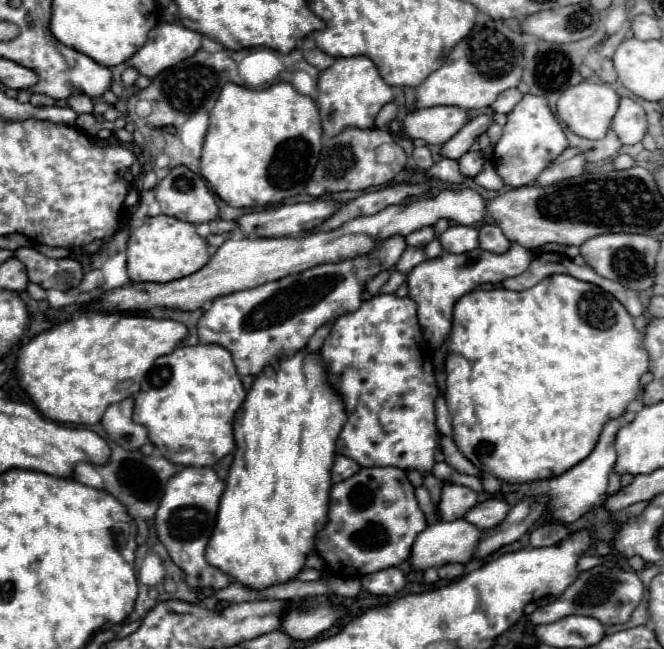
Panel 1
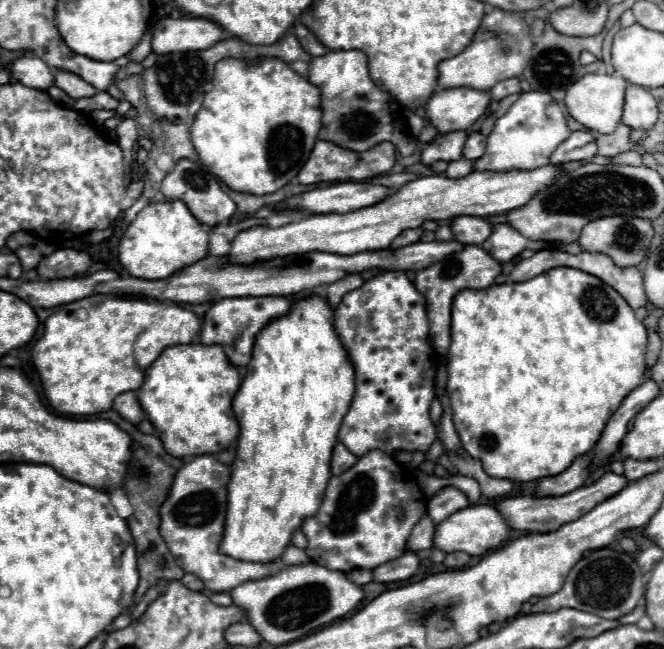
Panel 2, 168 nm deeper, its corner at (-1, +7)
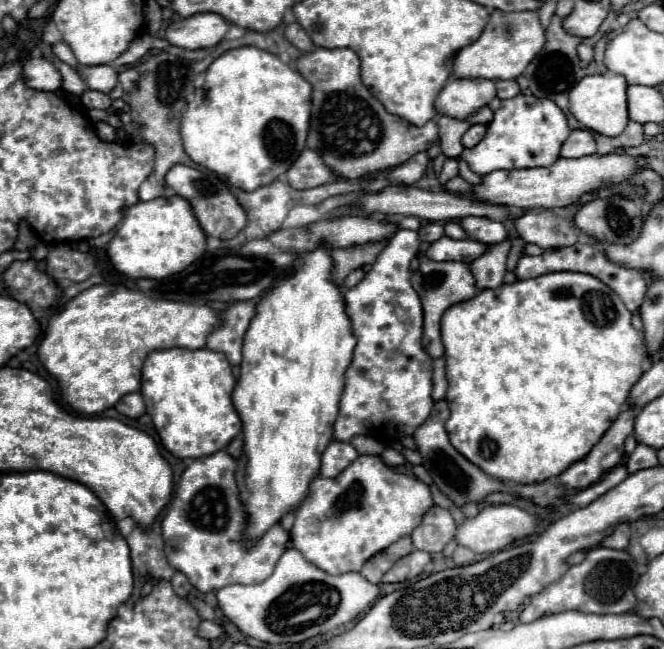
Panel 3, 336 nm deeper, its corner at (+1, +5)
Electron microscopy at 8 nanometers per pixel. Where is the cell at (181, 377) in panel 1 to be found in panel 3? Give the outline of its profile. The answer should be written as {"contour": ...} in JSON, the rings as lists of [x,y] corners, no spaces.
{"contour":[[[156,350],[142,368],[142,398],[164,448],[176,458],[200,458],[224,450],[242,432],[242,422],[232,406],[234,376],[222,352],[200,350]]]}

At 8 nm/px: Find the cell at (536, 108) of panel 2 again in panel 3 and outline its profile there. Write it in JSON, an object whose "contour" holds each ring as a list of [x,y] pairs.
{"contour":[[[518,94],[514,98],[502,100],[502,106],[494,112],[494,120],[488,124],[484,140],[474,148],[466,148],[460,158],[464,158],[470,170],[480,176],[494,170],[550,166],[560,158],[560,146],[568,134],[570,128],[566,116],[554,102],[548,98]]]}

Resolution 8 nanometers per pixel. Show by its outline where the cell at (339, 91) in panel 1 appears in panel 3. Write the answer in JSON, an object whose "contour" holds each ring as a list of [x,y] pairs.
{"contour":[[[316,48],[310,54],[302,54],[296,62],[298,72],[312,84],[312,116],[310,116],[310,132],[308,132],[308,148],[318,150],[324,162],[338,172],[342,178],[354,180],[366,172],[386,170],[400,166],[414,154],[422,152],[422,128],[410,126],[406,120],[390,114],[378,98],[362,84],[360,80],[360,58],[350,48]]]}

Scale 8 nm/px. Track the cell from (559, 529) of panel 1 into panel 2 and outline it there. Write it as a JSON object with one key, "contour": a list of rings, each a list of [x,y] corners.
{"contour":[[[606,472],[602,478],[598,478],[592,484],[586,484],[574,492],[562,494],[562,496],[510,496],[510,498],[502,498],[500,502],[496,502],[496,508],[504,514],[506,522],[510,528],[514,530],[528,530],[528,532],[552,532],[558,526],[572,522],[576,518],[580,518],[584,512],[592,510],[596,504],[600,504],[602,500],[606,500],[608,496],[614,496],[616,492],[620,492],[624,486],[628,484],[628,480],[624,476],[618,476],[614,472]]]}

